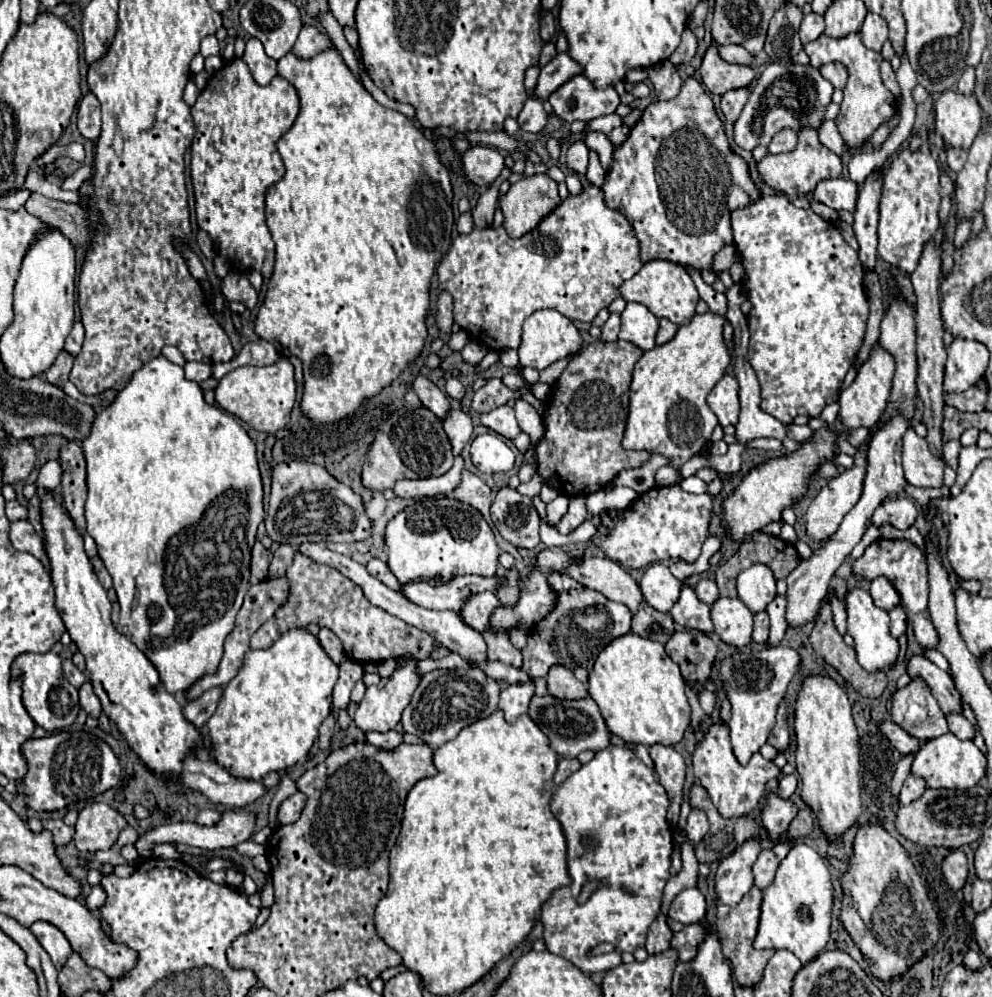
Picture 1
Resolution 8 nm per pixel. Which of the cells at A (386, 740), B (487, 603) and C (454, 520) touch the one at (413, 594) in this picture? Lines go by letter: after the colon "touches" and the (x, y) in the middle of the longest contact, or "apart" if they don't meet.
A: apart
B: touches (474, 595)
C: touches (449, 579)

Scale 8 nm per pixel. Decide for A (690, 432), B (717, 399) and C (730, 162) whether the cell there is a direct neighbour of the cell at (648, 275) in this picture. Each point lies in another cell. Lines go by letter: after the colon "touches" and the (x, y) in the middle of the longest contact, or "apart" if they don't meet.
A: touches (689, 321)
B: apart
C: touches (667, 260)

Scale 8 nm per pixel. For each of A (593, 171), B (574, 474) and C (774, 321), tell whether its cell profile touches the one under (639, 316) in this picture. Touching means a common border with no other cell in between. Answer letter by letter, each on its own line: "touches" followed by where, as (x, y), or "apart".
A: apart
B: touches (632, 343)
C: apart

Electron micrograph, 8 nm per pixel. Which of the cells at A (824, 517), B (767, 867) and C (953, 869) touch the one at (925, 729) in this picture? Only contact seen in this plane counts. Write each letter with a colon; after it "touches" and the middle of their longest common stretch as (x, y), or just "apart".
A: apart
B: apart
C: apart

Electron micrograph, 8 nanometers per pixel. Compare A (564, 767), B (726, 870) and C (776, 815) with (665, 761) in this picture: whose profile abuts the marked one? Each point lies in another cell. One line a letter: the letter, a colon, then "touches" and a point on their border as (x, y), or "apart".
A: apart
B: apart
C: apart

